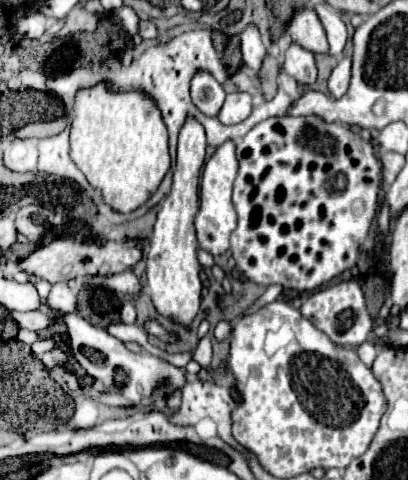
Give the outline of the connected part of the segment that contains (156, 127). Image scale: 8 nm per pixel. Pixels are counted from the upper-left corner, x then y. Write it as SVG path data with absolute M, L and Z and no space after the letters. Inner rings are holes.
M107 82L81 88L75 96L75 118L71 124L71 160L87 176L93 188L103 192L103 200L117 212L133 212L139 208L161 184L171 160L167 148L167 128L161 120L157 102L141 90L113 92Z

